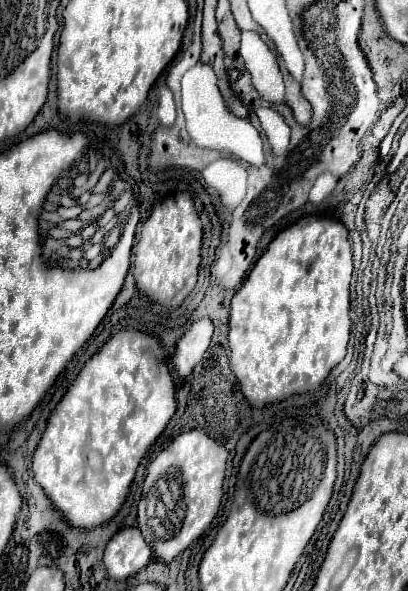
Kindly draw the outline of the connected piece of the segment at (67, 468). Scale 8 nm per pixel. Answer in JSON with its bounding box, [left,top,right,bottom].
[32,329,176,529]

